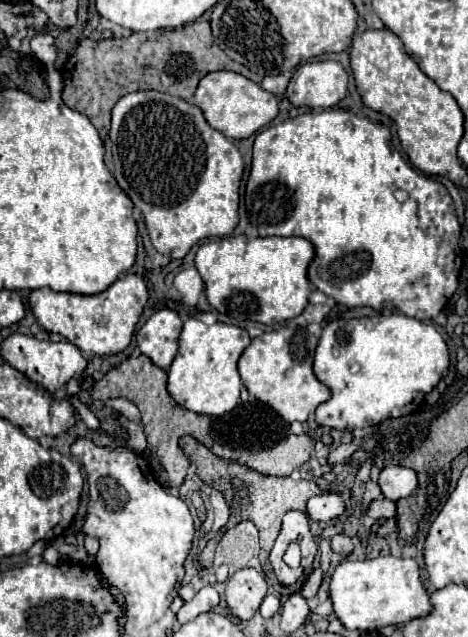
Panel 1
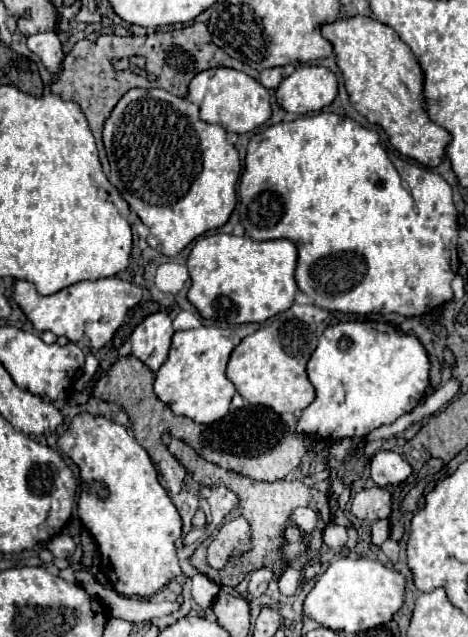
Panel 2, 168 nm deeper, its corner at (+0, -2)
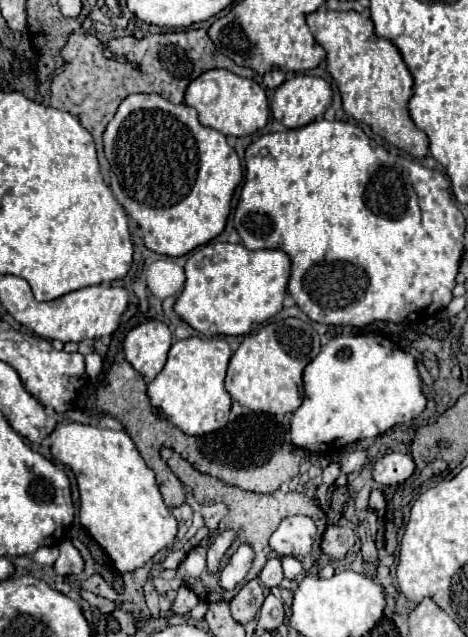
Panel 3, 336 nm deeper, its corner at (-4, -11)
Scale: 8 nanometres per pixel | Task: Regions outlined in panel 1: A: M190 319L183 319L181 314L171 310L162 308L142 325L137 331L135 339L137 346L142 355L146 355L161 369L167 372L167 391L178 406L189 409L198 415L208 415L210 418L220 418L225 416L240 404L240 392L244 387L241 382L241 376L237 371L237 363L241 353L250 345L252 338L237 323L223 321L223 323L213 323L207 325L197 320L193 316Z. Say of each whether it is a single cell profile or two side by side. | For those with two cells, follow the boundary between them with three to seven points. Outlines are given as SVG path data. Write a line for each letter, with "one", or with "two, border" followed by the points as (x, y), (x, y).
A: two, border (184, 319), (178, 334), (176, 352), (167, 370)

